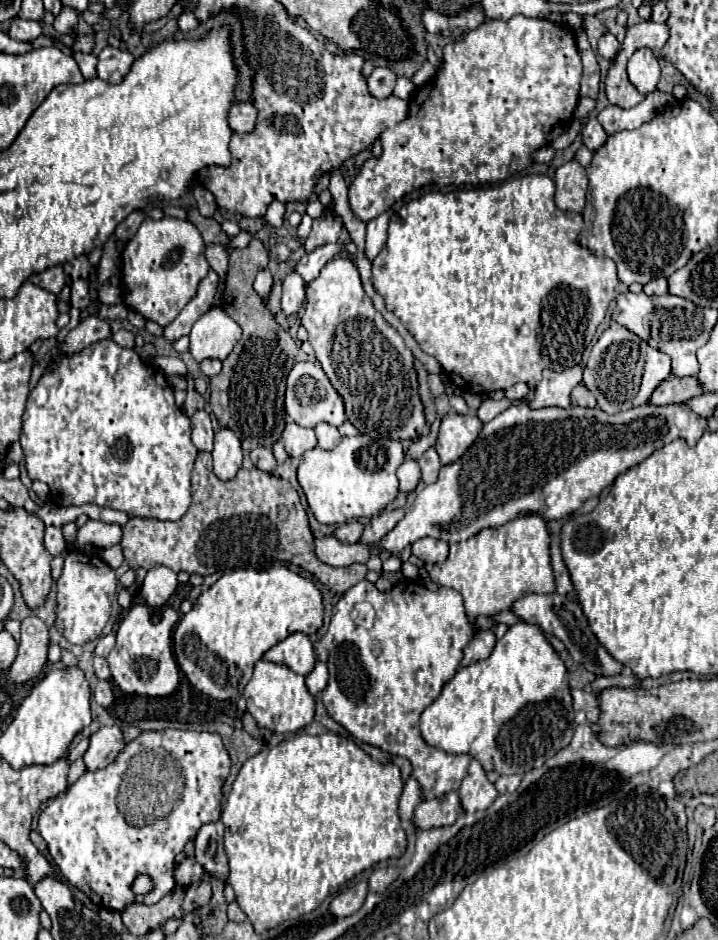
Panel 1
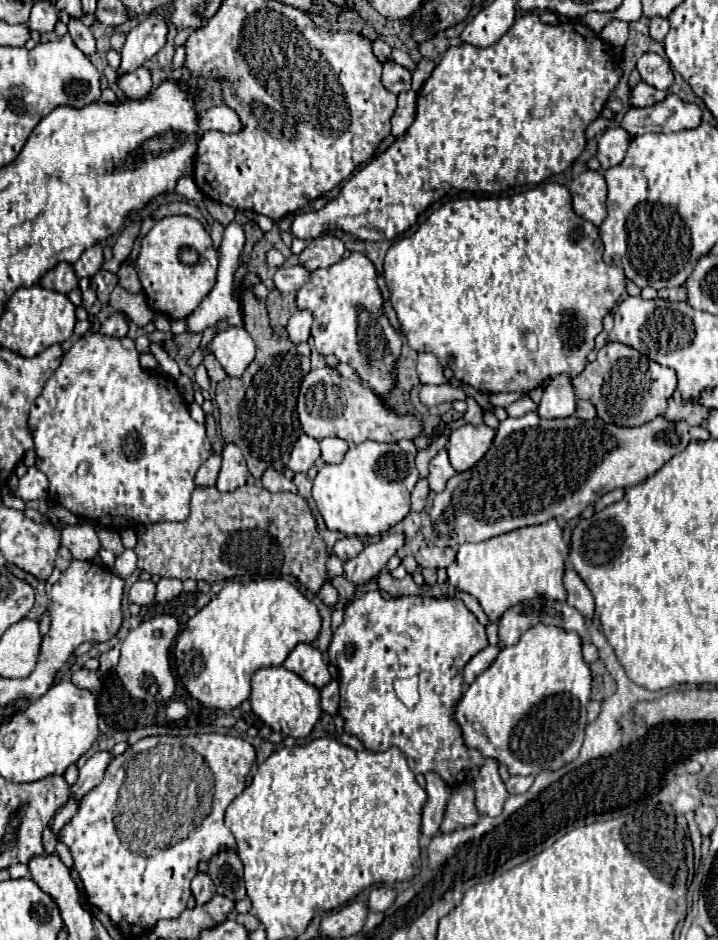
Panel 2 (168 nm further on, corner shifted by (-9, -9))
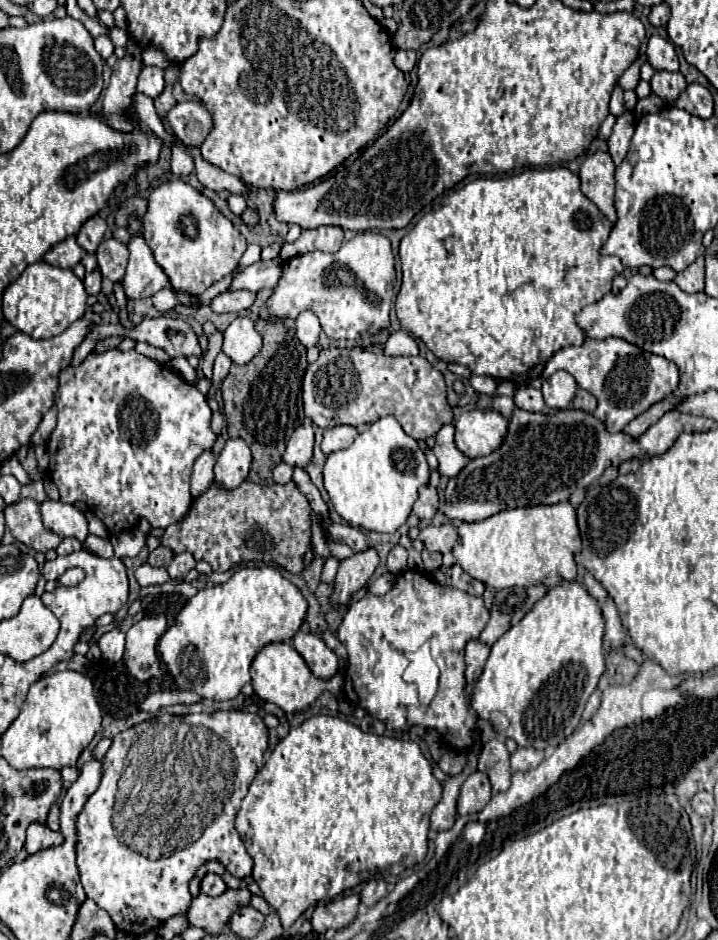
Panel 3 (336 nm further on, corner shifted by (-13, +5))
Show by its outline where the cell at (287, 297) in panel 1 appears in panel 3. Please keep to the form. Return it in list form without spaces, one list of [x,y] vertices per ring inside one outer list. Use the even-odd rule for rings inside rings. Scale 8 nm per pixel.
[[[303,311],[297,319],[295,319],[295,331],[297,331],[297,339],[305,345],[305,347],[313,347],[319,341],[319,333],[321,333],[321,325],[315,313],[311,311]]]

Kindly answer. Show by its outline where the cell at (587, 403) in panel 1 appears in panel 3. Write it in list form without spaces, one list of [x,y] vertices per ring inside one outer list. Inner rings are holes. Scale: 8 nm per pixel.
[[[579,389],[575,399],[573,399],[573,409],[581,409],[581,411],[587,411],[587,413],[593,413],[595,407],[597,407],[597,399],[589,391]]]

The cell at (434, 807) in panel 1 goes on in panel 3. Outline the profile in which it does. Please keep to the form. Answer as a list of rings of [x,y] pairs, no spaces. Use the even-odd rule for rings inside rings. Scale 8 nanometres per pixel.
[[[475,771],[461,785],[457,811],[459,811],[459,815],[479,813],[489,803],[489,799],[491,799],[489,777],[485,773],[481,773],[481,771]]]

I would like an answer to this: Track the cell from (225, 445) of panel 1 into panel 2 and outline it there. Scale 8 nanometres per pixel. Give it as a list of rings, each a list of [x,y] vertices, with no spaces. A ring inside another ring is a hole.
[[[227,443],[223,449],[223,465],[219,471],[217,489],[219,491],[235,491],[237,487],[245,485],[247,475],[249,475],[249,469],[247,469],[241,449],[233,443]]]

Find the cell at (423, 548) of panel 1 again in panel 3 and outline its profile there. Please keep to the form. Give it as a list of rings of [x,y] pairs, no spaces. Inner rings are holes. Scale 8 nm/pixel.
[[[453,523],[449,525],[429,525],[421,529],[419,541],[423,541],[425,549],[447,553],[457,543],[457,527]]]

